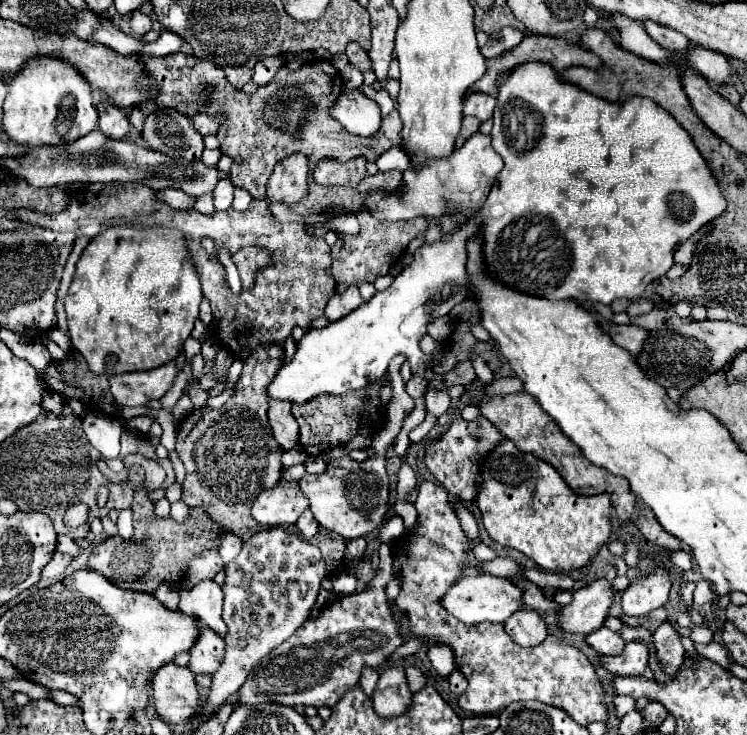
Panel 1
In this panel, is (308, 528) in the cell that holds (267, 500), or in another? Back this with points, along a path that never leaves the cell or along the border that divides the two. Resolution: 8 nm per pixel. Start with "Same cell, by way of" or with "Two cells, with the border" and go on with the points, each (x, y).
Two cells, with the border (294, 528), (295, 524), (298, 522), (298, 519), (300, 518), (300, 515), (306, 509), (309, 508)

